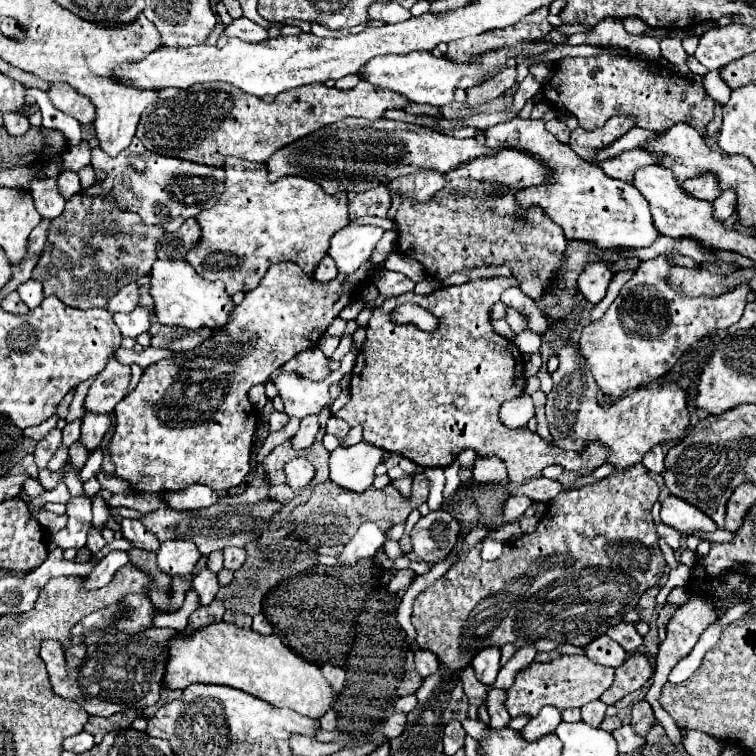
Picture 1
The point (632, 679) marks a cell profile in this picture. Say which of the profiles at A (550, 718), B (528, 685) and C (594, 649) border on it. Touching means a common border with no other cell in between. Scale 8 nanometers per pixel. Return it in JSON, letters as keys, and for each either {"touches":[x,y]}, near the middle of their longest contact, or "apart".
{"A":"apart","B":{"touches":[610,686]},"C":{"touches":[622,662]}}

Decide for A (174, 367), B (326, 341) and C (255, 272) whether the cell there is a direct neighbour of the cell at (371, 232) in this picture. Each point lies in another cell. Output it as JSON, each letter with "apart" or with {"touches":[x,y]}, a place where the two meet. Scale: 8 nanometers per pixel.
{"A":{"touches":[353,271]},"B":"apart","C":{"touches":[333,235]}}

